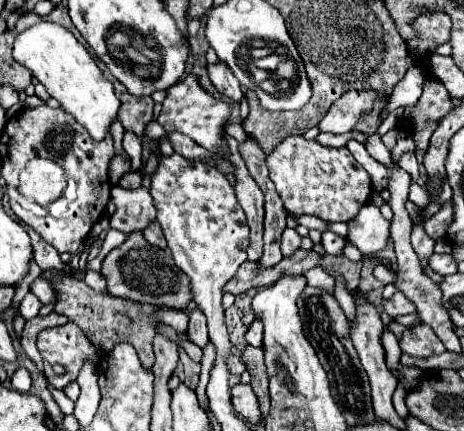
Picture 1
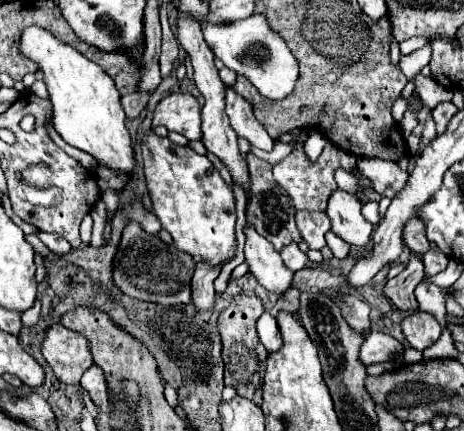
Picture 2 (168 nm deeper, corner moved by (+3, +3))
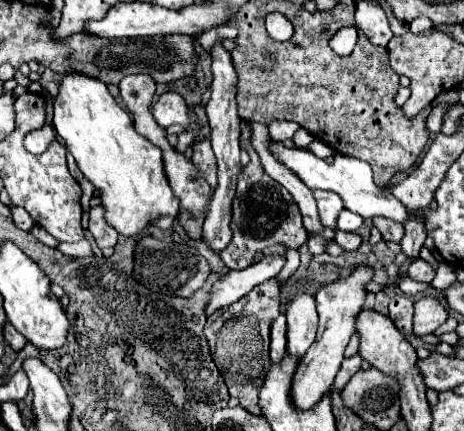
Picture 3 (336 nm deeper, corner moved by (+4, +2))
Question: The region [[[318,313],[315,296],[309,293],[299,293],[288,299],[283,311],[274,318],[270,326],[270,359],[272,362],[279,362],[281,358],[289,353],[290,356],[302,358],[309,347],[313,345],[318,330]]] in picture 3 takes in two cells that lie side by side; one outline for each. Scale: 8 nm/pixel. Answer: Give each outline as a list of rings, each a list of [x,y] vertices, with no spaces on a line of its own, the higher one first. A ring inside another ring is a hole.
[[[299,293],[288,299],[281,313],[286,317],[286,353],[302,358],[313,345],[318,330],[315,296]]]
[[[279,314],[274,318],[270,326],[270,359],[272,362],[279,362],[286,354],[286,317],[285,314]]]

